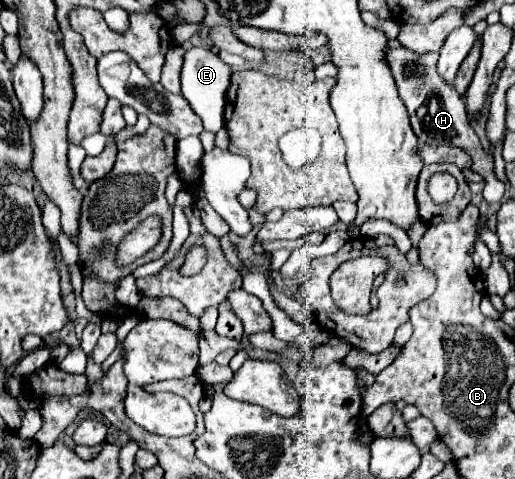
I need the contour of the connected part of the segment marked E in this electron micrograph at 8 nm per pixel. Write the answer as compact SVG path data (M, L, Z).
M192 47L184 53L182 67L182 95L194 109L194 113L202 119L204 129L218 133L224 125L224 105L226 105L226 89L230 85L232 69L214 53L204 47Z

